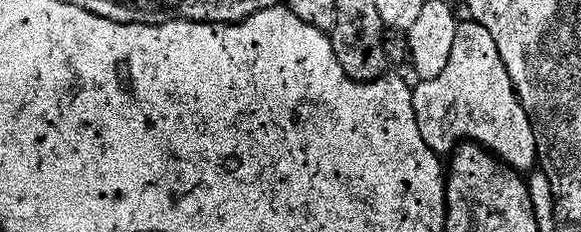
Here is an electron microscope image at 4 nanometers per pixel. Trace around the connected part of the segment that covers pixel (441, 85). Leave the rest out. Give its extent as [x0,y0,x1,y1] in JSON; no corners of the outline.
[412,21,537,170]

